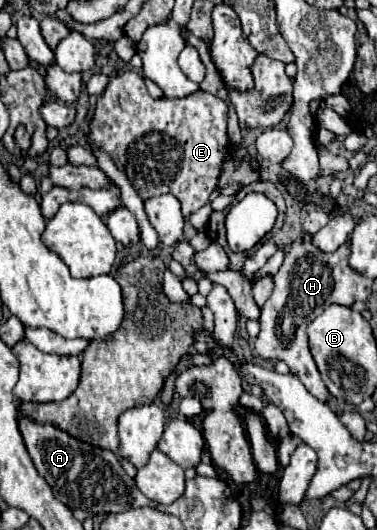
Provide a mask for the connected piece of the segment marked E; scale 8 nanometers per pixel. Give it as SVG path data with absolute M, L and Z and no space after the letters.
M133 70L111 78L109 86L97 100L93 120L89 122L87 142L89 146L99 146L103 152L111 156L115 166L121 172L125 172L125 176L129 178L129 182L133 184L141 200L149 200L151 196L161 196L167 192L177 196L184 218L209 202L211 192L217 188L223 160L231 156L231 148L233 148L227 136L227 102L225 100L203 90L197 90L195 94L185 98L155 100L149 96L145 88L145 78Z

